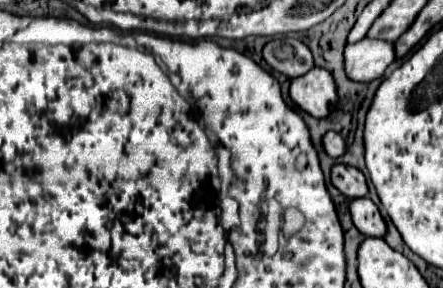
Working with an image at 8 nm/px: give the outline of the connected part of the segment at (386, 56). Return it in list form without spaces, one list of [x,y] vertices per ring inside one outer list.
[[[363,39],[349,43],[345,51],[345,71],[355,81],[375,81],[395,61],[395,43],[383,39]]]

